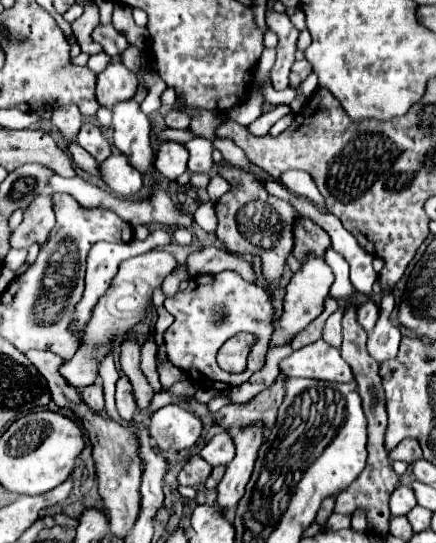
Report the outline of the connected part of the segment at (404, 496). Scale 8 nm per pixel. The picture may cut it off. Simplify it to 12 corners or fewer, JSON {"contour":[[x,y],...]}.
{"contour":[[396,487],[390,497],[390,513],[406,515],[414,505],[412,487]]}

